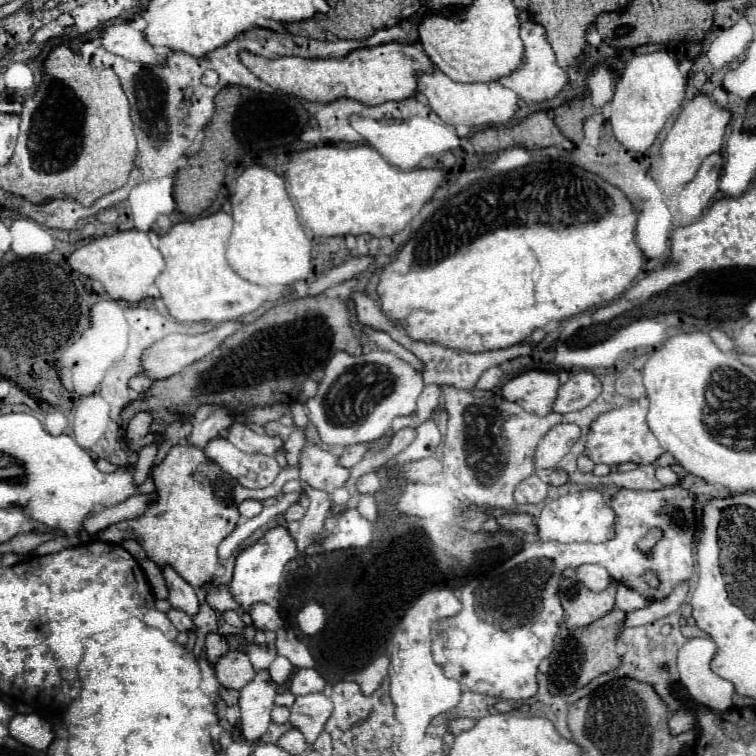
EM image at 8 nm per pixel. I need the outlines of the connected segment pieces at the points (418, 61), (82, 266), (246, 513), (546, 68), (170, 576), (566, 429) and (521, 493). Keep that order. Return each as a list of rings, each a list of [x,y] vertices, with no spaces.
[[[387,43],[371,49],[359,49],[349,53],[345,59],[301,59],[301,57],[265,59],[241,51],[241,61],[245,63],[245,67],[249,67],[249,71],[253,71],[263,83],[271,85],[273,89],[319,103],[333,103],[343,97],[355,99],[363,105],[403,101],[419,93],[417,91],[419,73],[435,71],[435,63],[425,55],[421,45],[403,45],[403,43]]]
[[[131,229],[131,231],[119,231],[115,235],[97,237],[83,243],[69,257],[69,265],[73,271],[81,275],[101,281],[103,289],[111,299],[127,301],[135,305],[147,297],[147,289],[155,283],[155,279],[163,271],[165,261],[161,253],[151,245],[147,233]]]
[[[245,501],[243,505],[239,505],[239,513],[243,515],[243,517],[255,517],[255,515],[259,515],[261,513],[261,509],[263,509],[263,505],[261,503],[257,503],[257,501]]]
[[[525,11],[519,13],[519,19],[521,19],[521,39],[525,43],[527,61],[513,75],[507,75],[507,77],[499,79],[499,83],[513,89],[523,101],[541,103],[541,101],[553,99],[567,85],[567,73],[555,63],[555,53],[553,53],[549,41],[545,39],[545,29],[539,23],[533,23]]]
[[[171,567],[163,569],[163,577],[165,577],[167,589],[169,589],[169,603],[175,609],[181,609],[191,617],[197,615],[199,601],[197,601],[197,595],[195,595],[193,587],[185,579],[181,579]]]
[[[555,425],[553,429],[549,429],[533,455],[533,463],[535,469],[553,469],[567,453],[569,449],[575,445],[575,441],[579,439],[581,429],[577,425]]]
[[[537,475],[527,477],[515,491],[517,503],[541,503],[547,497],[547,483],[541,481]]]

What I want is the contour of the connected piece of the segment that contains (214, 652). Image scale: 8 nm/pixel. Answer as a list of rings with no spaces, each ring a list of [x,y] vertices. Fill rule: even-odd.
[[[209,633],[209,635],[207,635],[205,653],[207,653],[207,661],[209,661],[211,665],[215,665],[217,659],[223,657],[227,651],[229,651],[229,649],[227,649],[227,643],[225,643],[225,639],[223,639],[221,635],[217,635],[217,633]]]

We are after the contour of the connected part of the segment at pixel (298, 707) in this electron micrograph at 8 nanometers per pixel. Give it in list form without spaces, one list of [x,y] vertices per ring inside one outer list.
[[[323,693],[301,695],[295,699],[291,707],[289,723],[305,735],[307,743],[313,745],[317,735],[323,731],[327,719],[331,717],[331,711],[333,711],[333,703]]]

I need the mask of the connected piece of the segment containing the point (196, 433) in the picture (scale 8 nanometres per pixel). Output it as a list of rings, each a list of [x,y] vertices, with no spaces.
[[[203,405],[195,411],[195,415],[191,417],[191,423],[195,425],[195,429],[187,437],[187,441],[195,447],[205,447],[205,443],[211,437],[215,437],[217,433],[227,429],[229,423],[233,423],[233,417],[229,415],[229,411],[225,411],[225,407]]]

